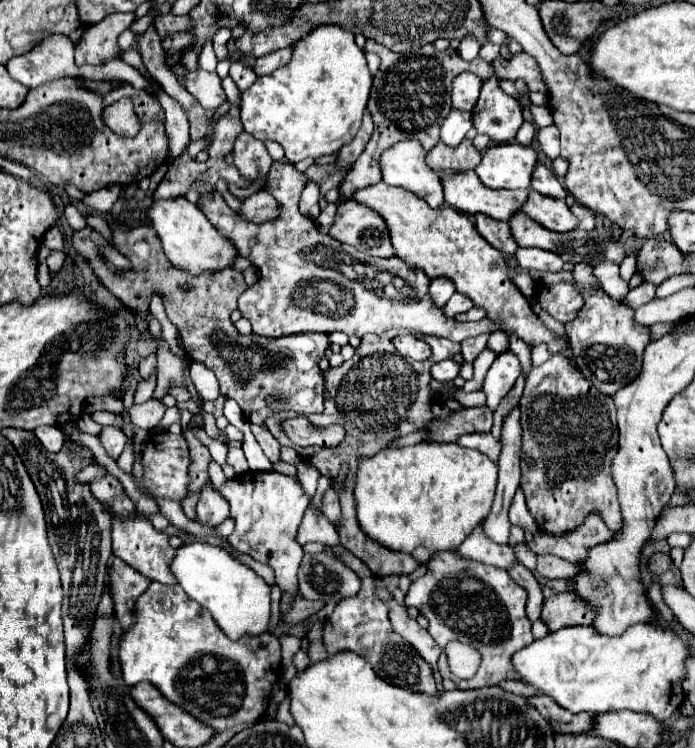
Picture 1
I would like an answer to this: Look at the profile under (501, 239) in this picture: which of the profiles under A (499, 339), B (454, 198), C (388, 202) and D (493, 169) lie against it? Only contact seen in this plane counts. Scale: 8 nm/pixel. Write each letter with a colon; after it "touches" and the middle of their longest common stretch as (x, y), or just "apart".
A: apart
B: touches (489, 216)
C: touches (484, 238)
D: apart

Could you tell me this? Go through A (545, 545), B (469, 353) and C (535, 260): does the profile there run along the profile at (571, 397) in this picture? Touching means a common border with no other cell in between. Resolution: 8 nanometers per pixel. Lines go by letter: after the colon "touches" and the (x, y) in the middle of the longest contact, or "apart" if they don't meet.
A: touches (580, 525)
B: apart
C: apart

